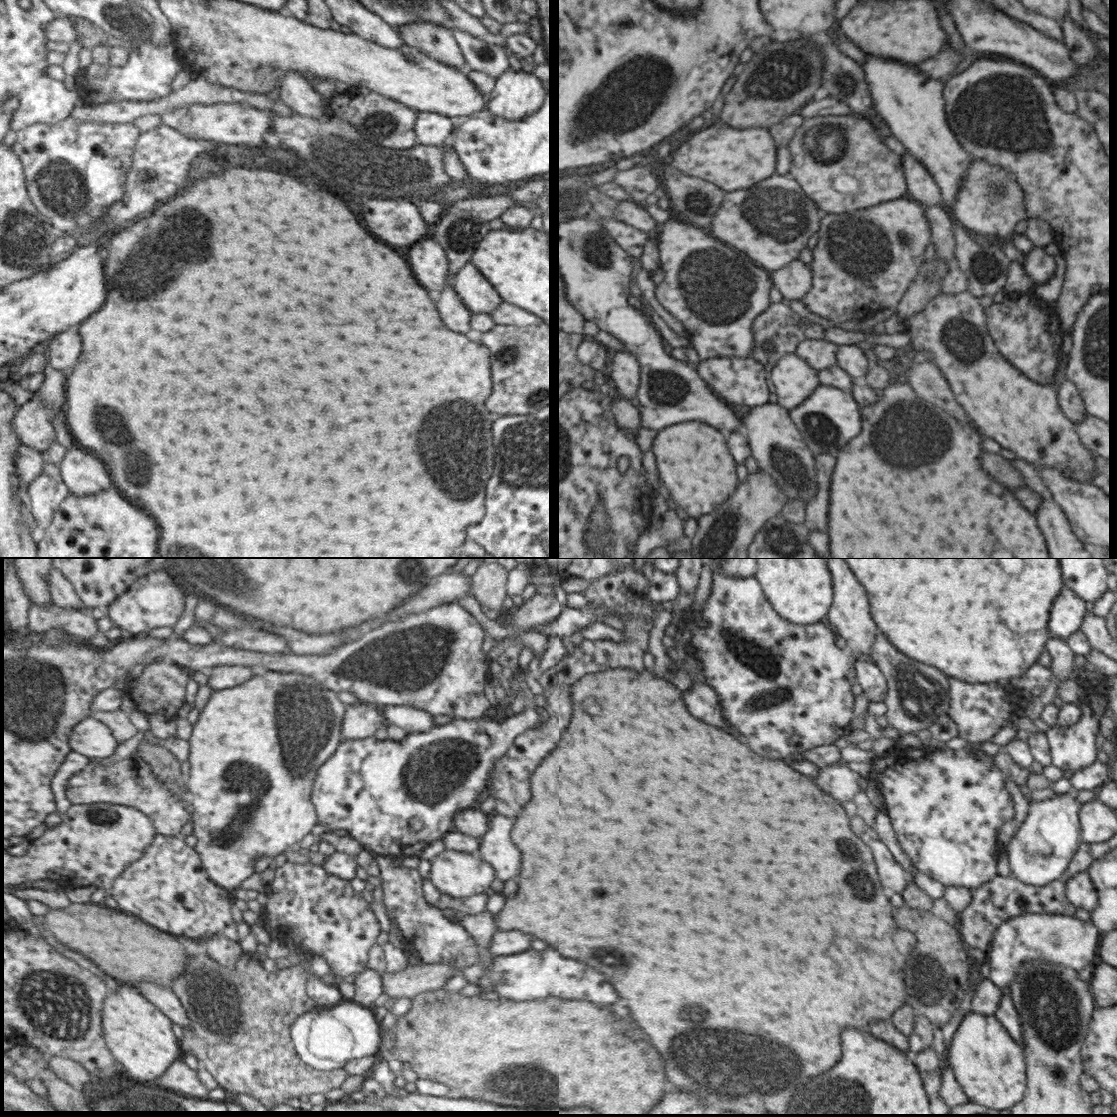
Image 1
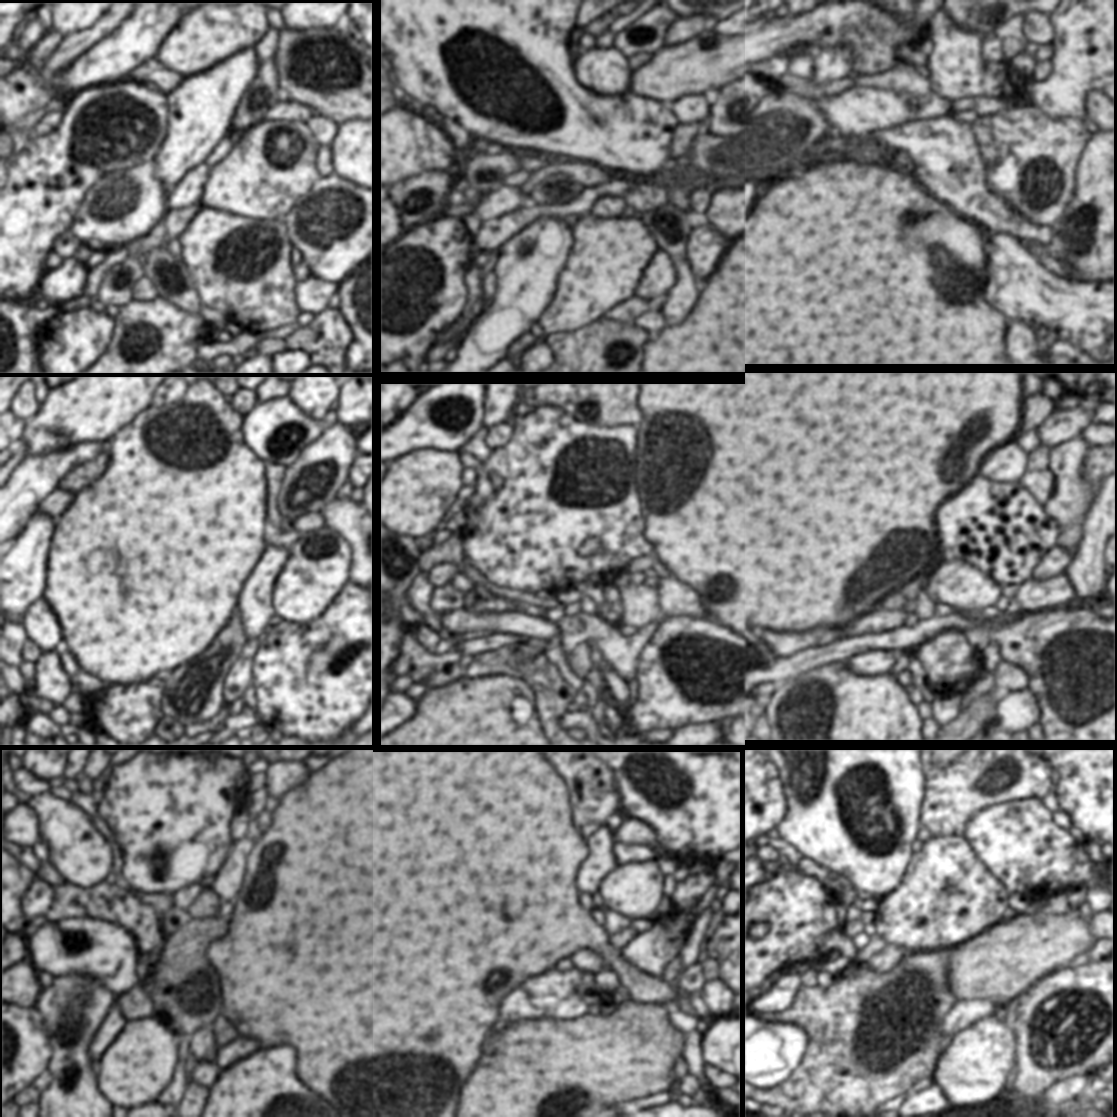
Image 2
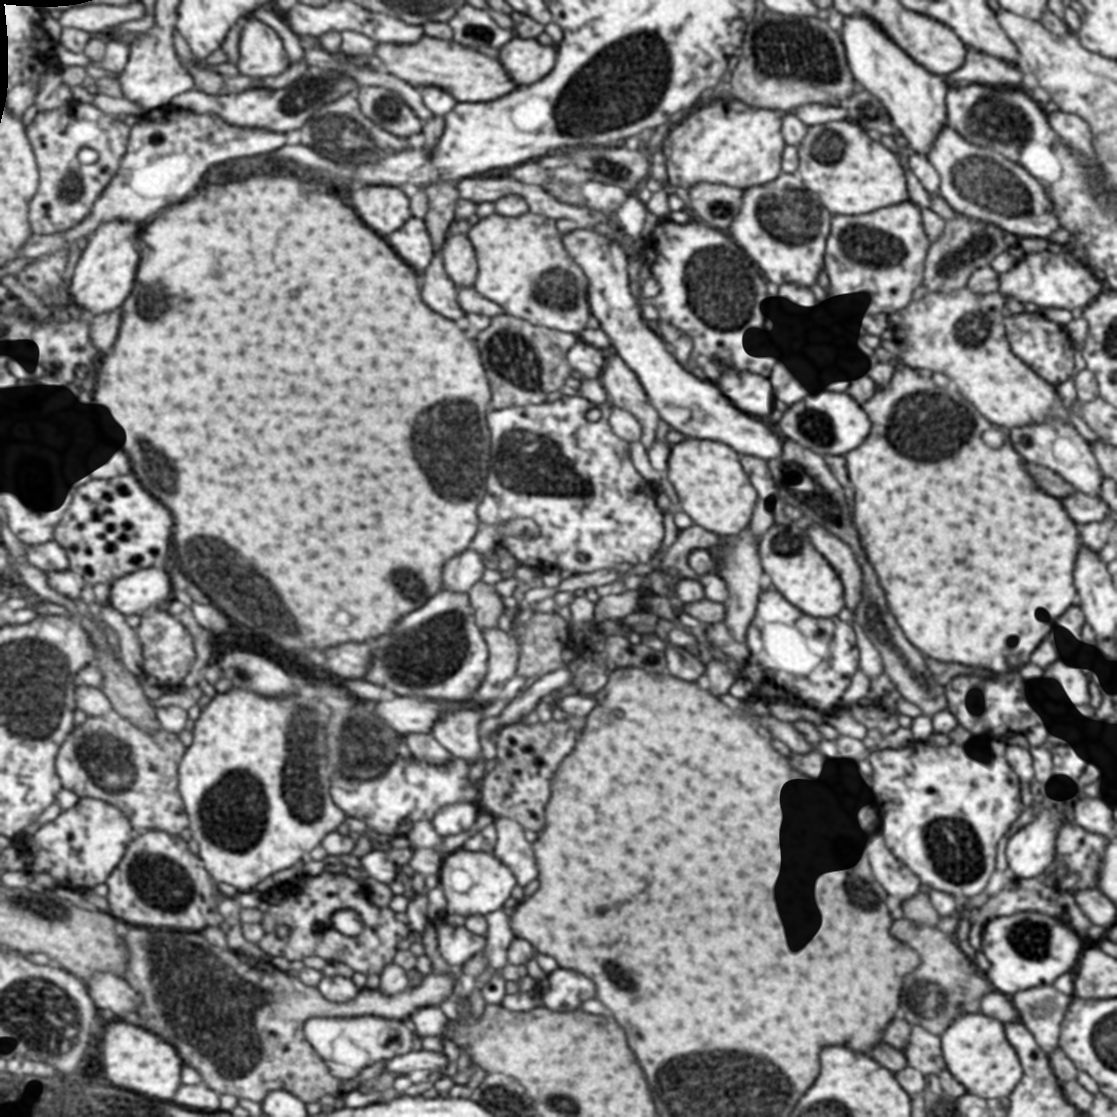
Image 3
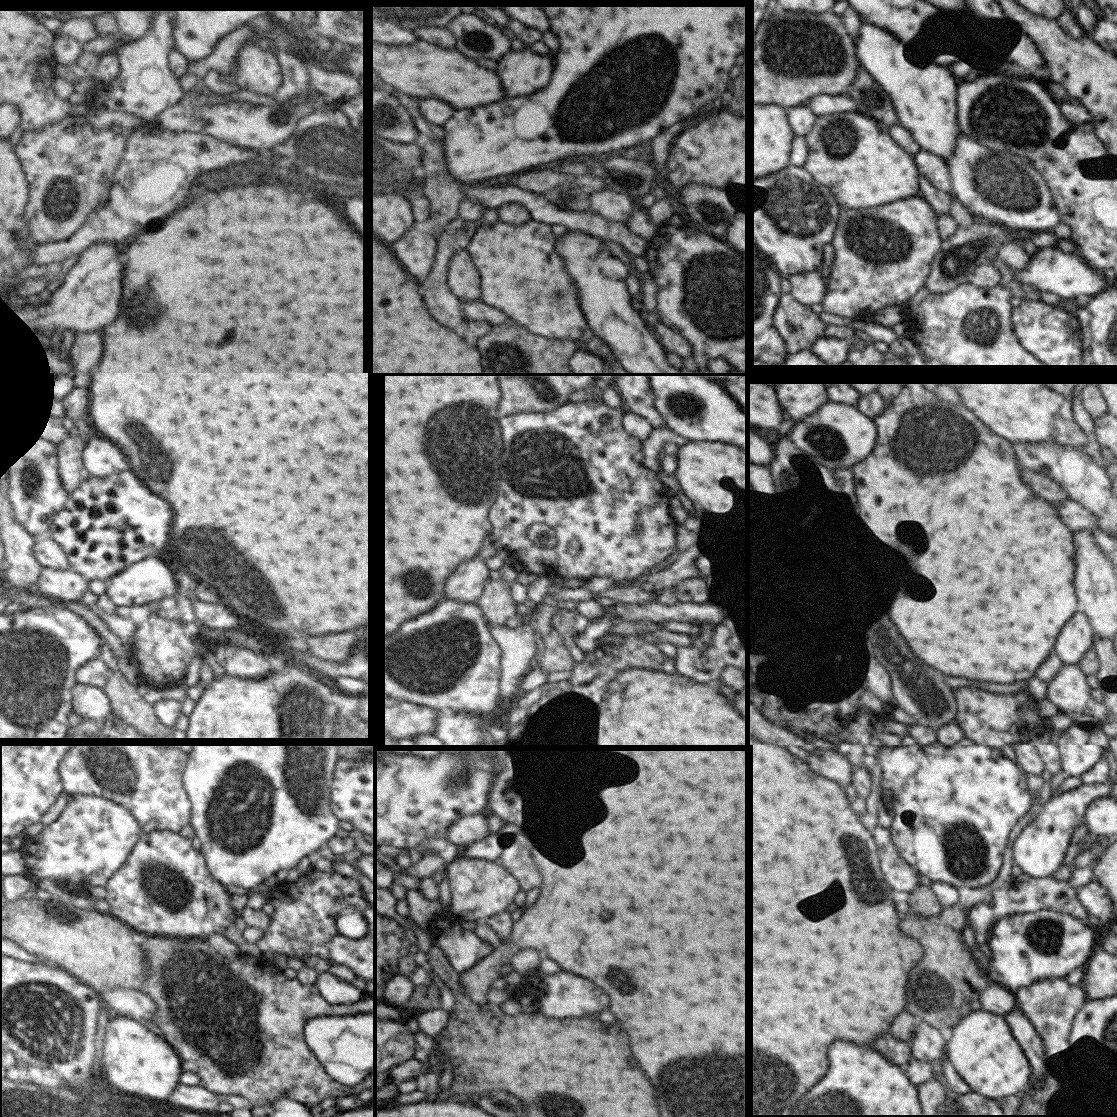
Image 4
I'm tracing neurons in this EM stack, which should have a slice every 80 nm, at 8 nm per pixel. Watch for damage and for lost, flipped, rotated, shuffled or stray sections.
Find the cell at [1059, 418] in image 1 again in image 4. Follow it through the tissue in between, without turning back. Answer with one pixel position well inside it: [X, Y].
[970, 327]

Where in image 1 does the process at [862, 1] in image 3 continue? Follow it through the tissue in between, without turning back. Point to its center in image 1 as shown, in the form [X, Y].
[906, 30]

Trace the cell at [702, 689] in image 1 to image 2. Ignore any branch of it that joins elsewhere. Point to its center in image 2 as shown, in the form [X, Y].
[397, 708]

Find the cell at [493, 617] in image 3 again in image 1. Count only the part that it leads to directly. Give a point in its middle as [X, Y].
[489, 581]

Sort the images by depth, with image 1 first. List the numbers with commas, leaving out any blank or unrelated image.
1, 2, 4, 3

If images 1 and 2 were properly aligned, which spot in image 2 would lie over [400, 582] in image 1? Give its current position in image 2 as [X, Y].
[730, 597]

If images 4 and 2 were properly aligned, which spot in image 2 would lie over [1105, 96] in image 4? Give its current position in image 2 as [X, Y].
[19, 107]

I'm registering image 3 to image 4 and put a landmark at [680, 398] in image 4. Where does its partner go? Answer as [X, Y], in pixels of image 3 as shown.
[668, 395]

